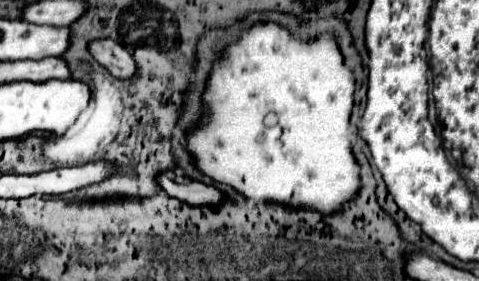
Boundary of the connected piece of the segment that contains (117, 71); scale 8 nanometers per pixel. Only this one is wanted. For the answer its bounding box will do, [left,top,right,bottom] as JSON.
[89,40,135,78]

